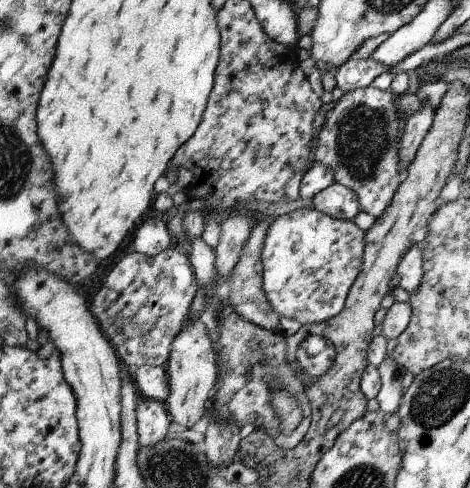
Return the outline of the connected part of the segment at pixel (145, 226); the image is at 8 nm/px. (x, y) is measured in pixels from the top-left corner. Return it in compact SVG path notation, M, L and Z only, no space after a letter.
M148 219L133 234L132 251L153 257L172 244L165 220Z

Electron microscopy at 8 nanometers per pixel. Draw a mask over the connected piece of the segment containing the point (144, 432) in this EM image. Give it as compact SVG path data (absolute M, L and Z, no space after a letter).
M143 398L136 410L136 430L139 444L154 446L166 438L172 424L168 411L158 400Z

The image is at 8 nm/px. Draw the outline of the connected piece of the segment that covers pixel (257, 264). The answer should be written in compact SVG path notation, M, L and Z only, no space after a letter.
M266 218L266 220L262 220L262 222L252 228L250 236L248 240L246 240L246 244L244 244L245 247L242 249L240 260L238 264L234 266L234 272L230 274L230 278L227 280L226 297L230 300L230 304L234 306L234 310L236 310L244 320L248 320L248 323L254 323L266 330L277 332L280 327L280 316L276 314L276 311L272 310L266 298L263 287L263 268L262 262L260 262L262 242L264 242L266 232L268 232L268 228L270 228L271 225L270 218Z

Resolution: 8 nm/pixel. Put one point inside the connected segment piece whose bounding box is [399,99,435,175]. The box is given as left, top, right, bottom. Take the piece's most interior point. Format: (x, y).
(417, 126)

